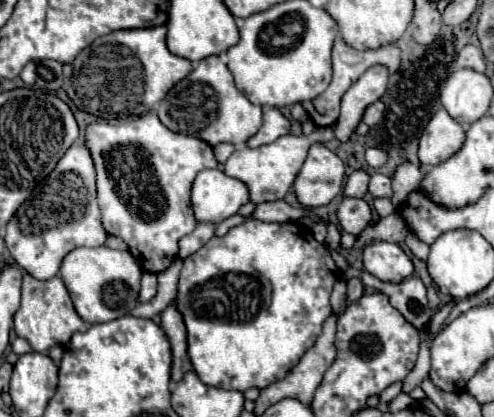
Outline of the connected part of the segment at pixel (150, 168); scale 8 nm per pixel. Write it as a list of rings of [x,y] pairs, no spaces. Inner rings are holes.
[[[153,112],[131,118],[123,124],[89,124],[85,140],[87,148],[91,150],[91,156],[95,158],[97,198],[107,234],[119,236],[129,246],[129,252],[145,272],[159,274],[167,270],[177,258],[179,238],[193,232],[199,224],[189,202],[191,184],[201,170],[219,166],[213,156],[213,148],[199,138],[171,132],[167,126],[161,124],[157,114]]]

